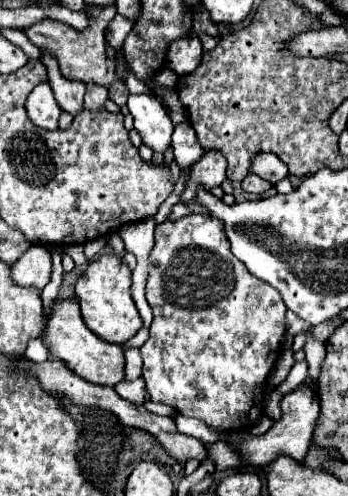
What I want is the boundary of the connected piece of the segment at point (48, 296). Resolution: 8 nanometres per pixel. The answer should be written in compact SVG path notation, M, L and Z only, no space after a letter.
M53 253L52 263L53 269L49 283L44 287L41 298L43 301L44 313L46 318L51 313L53 302L56 300L60 285L62 283L63 268L62 268L62 255Z

